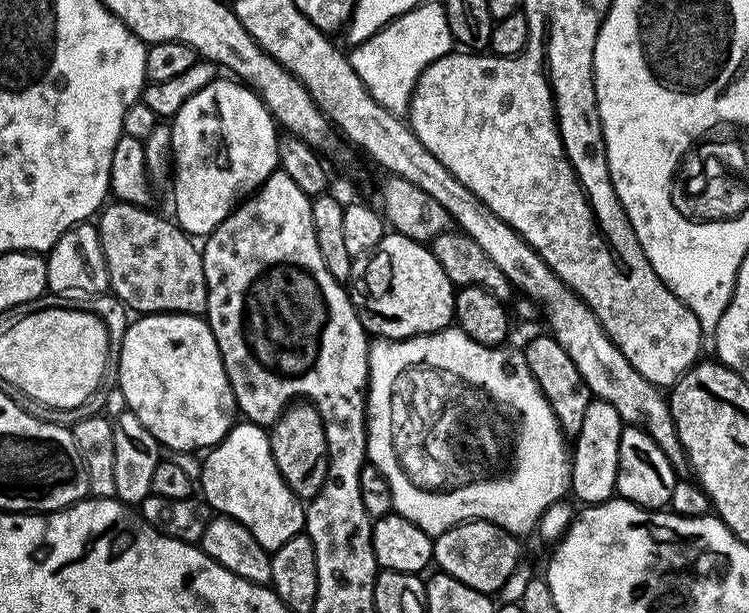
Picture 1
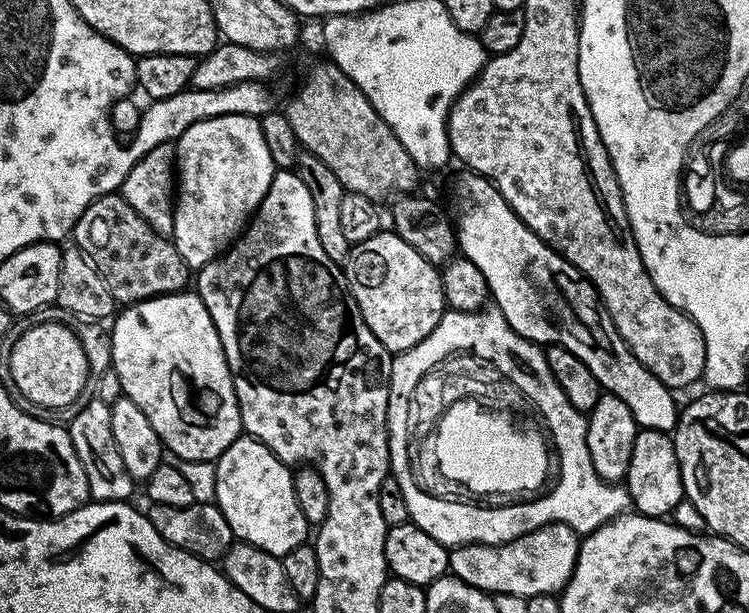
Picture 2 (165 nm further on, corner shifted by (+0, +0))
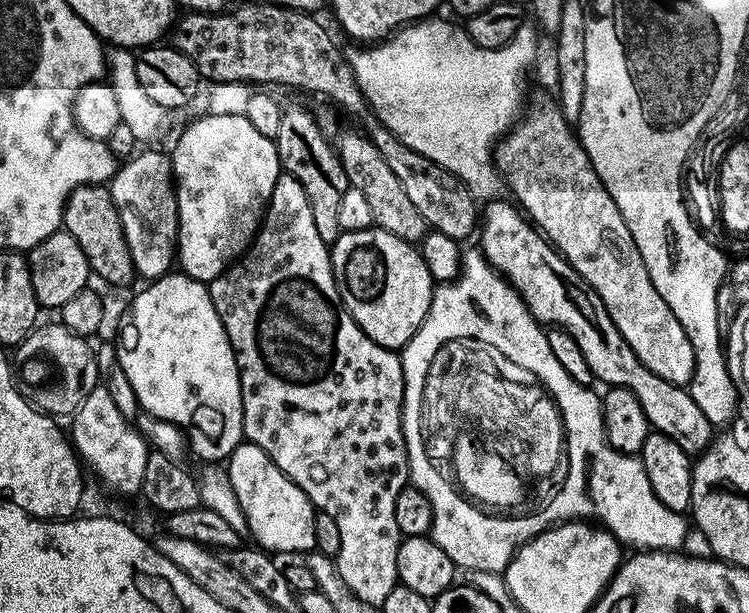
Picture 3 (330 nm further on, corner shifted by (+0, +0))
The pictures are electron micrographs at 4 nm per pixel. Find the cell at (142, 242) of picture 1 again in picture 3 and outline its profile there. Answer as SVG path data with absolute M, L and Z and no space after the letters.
M87 184L75 188L64 207L62 228L72 235L78 246L82 246L82 254L86 254L93 277L101 276L108 284L128 284L134 280L130 250L120 228L120 215L112 201L112 193L105 185Z

